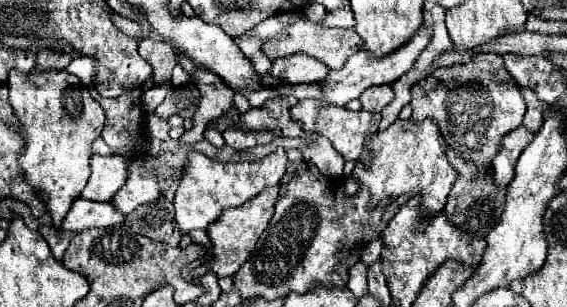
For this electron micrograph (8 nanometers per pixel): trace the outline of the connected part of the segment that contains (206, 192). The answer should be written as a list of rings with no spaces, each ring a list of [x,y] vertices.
[[[277,148],[277,152],[255,160],[255,162],[217,162],[201,154],[199,150],[189,150],[189,158],[183,168],[181,184],[175,192],[175,220],[179,224],[181,234],[189,230],[207,230],[211,222],[215,222],[225,208],[241,206],[243,202],[255,198],[265,186],[279,184],[287,168],[285,148]]]

